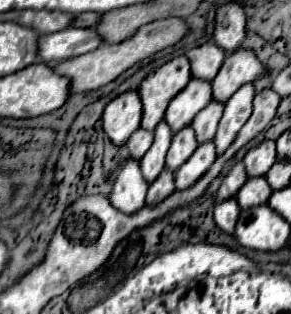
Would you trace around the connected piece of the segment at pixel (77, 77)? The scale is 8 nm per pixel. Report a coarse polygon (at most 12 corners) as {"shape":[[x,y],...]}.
{"shape":[[179,17],[143,25],[53,67],[71,93],[103,87],[127,67],[177,43]]}

